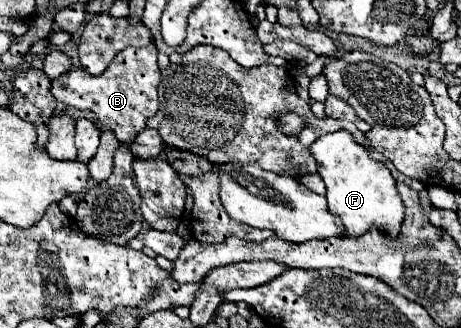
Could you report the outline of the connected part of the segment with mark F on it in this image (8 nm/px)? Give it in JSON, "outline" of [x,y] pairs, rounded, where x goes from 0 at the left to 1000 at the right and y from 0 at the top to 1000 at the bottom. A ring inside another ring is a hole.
{"outline":[[[733,396],[707,415],[685,421],[672,451],[677,476],[690,494],[690,530],[707,561],[707,604],[716,652],[742,665],[746,720],[777,726],[798,713],[798,701],[820,695],[842,732],[859,732],[876,671],[876,622],[859,579],[859,549],[846,518],[798,476],[798,457],[768,433],[751,396]]]}

